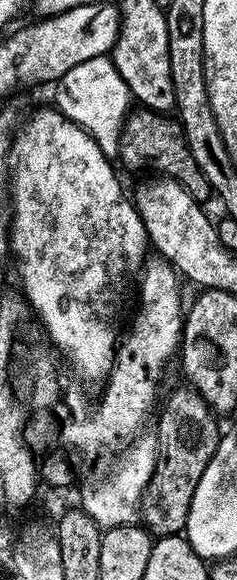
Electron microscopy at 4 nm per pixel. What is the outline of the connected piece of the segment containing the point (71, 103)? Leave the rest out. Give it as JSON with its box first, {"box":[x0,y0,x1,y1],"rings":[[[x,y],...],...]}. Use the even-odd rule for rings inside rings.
{"box":[54,56,133,158],"rings":[[[110,56],[88,59],[85,63],[77,63],[73,71],[69,71],[58,82],[59,94],[54,104],[59,112],[77,123],[87,134],[99,144],[103,154],[109,158],[119,157],[119,134],[123,132],[123,122],[133,105],[131,92],[127,89],[125,79],[117,71],[115,62]]]}

